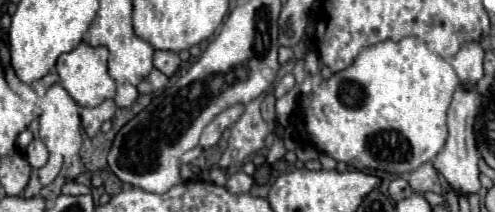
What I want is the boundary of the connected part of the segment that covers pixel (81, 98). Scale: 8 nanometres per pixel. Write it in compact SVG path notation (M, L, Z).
M82 42L78 48L74 48L68 54L62 54L58 58L56 70L60 76L60 84L68 90L68 94L84 108L94 108L98 104L102 104L108 98L114 98L116 94L116 84L114 80L108 76L108 68L106 68L106 60L108 60L108 50L104 46L92 48L88 42Z

